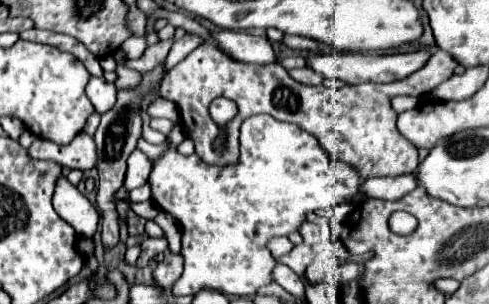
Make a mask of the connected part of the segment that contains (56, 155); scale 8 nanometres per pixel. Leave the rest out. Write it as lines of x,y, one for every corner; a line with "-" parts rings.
81,131
69,145
57,145
47,139
35,139
29,147
33,159
49,159
69,169
95,167
95,143
93,137

